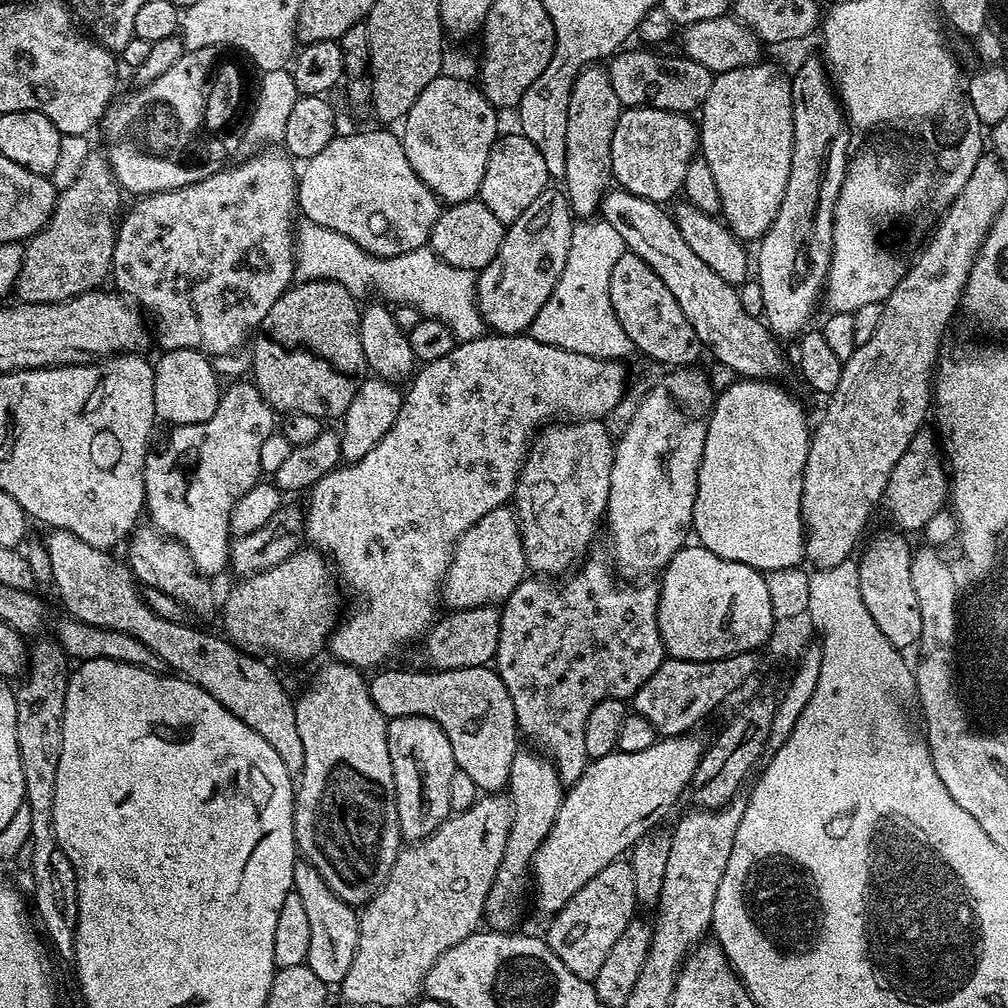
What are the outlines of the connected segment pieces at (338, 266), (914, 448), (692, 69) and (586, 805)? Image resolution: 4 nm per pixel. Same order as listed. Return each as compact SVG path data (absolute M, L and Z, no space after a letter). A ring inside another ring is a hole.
M301 219L295 225L294 243L296 245L296 276L301 281L338 282L342 286L346 286L346 290L350 290L350 294L357 298L363 298L373 288L380 295L377 297L389 305L409 304L419 310L421 317L441 320L460 342L476 340L485 335L486 325L476 305L477 273L462 270L458 266L450 266L450 262L442 262L442 258L438 258L432 253L431 247L425 246L397 256L375 256L362 250L362 246L358 246L358 242L350 242L350 238L346 238L346 234L338 234L338 230L326 230L326 226L318 226L305 219Z
M928 430L916 432L914 438L910 438L910 446L906 446L902 458L894 462L894 470L890 470L890 478L886 482L883 507L888 507L889 518L897 524L893 525L908 534L924 529L926 522L930 522L930 518L945 507L950 496L950 476L942 463L941 445L933 436Z
M656 50L628 51L617 52L606 64L618 102L624 108L657 108L692 114L703 104L706 94L710 94L714 73L706 66L680 54L659 56Z
M685 734L683 736L666 736L657 738L650 746L646 746L646 750L638 750L635 754L629 752L621 752L619 750L606 754L606 758L598 758L591 761L584 767L582 778L578 778L565 791L564 801L558 810L558 814L554 818L554 826L550 830L550 834L546 834L546 838L542 842L542 846L536 852L535 858L532 859L531 879L534 881L534 892L536 888L536 904L542 911L547 914L555 914L562 910L562 906L566 906L566 902L570 902L570 898L574 898L574 894L578 894L578 890L582 890L582 886L586 886L586 882L590 882L590 878L594 878L594 874L598 874L598 870L602 870L606 866L610 866L610 862L621 859L634 845L642 838L642 834L653 831L657 827L656 824L676 803L680 800L680 795L684 791L689 791L690 785L696 779L696 771L700 765L700 760L704 757L705 741L700 741L696 734Z

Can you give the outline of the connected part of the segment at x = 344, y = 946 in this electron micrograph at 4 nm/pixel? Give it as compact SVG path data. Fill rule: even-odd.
M298 862L294 866L294 878L292 879L292 890L302 898L306 915L310 921L310 950L306 961L310 970L322 978L322 982L329 986L338 986L346 978L350 970L350 962L354 962L354 954L358 950L358 930L360 929L360 918L357 909L353 905L342 902L322 882L322 874L314 870L306 862Z

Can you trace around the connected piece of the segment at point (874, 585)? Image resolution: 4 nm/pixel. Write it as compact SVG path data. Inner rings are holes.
M891 531L878 533L869 542L864 557L859 557L860 589L862 602L866 602L870 618L878 622L878 630L886 634L893 646L907 650L919 641L922 634L922 614L918 614L918 598L914 598L914 582L910 578L914 548L908 545L907 535Z

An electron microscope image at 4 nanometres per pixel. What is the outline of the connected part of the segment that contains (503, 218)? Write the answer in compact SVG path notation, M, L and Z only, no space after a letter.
M522 134L516 136L501 135L490 150L490 158L486 162L486 174L482 174L482 186L478 199L493 212L505 226L513 224L522 214L522 210L530 207L530 202L542 194L544 188L549 187L550 177L546 170L546 161L542 154L538 154L538 146L530 142Z

